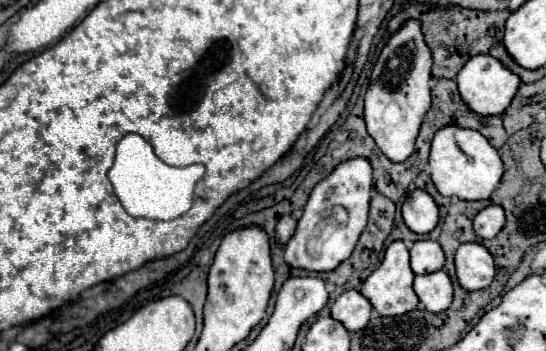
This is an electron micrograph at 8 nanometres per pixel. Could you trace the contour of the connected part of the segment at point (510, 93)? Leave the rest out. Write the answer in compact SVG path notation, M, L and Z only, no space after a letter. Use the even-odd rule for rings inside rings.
M479 54L479 56L473 56L463 68L461 72L455 76L455 82L459 86L459 94L461 94L461 100L479 116L497 116L501 114L513 100L521 80L519 76L511 74L507 68L501 66L499 60L495 60L493 56L485 56L485 54Z

